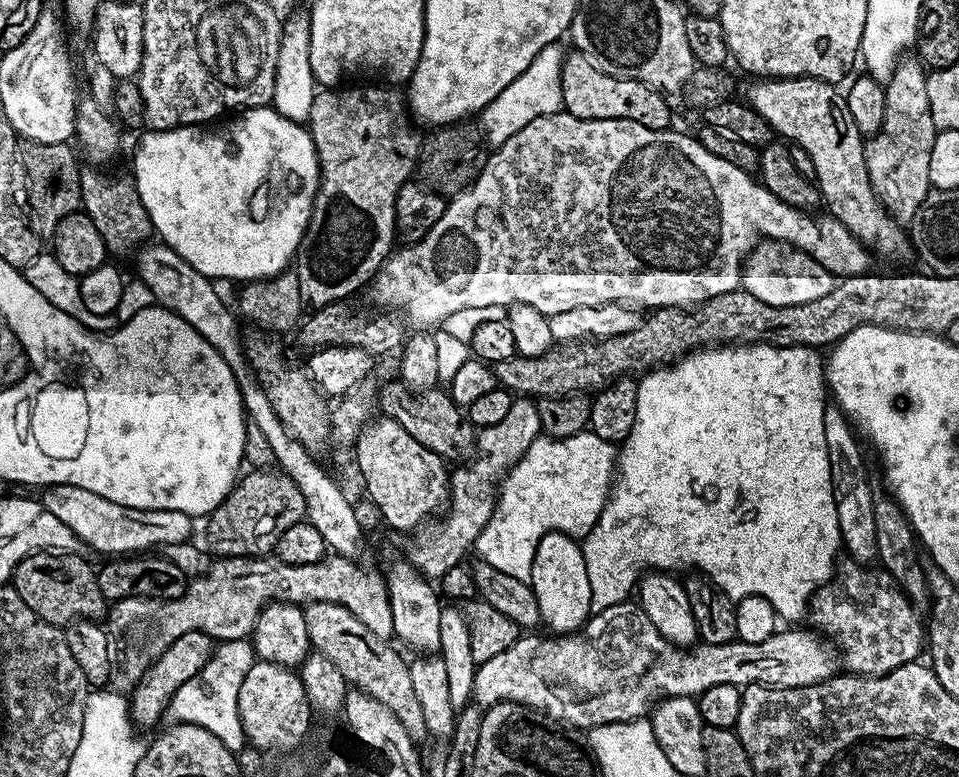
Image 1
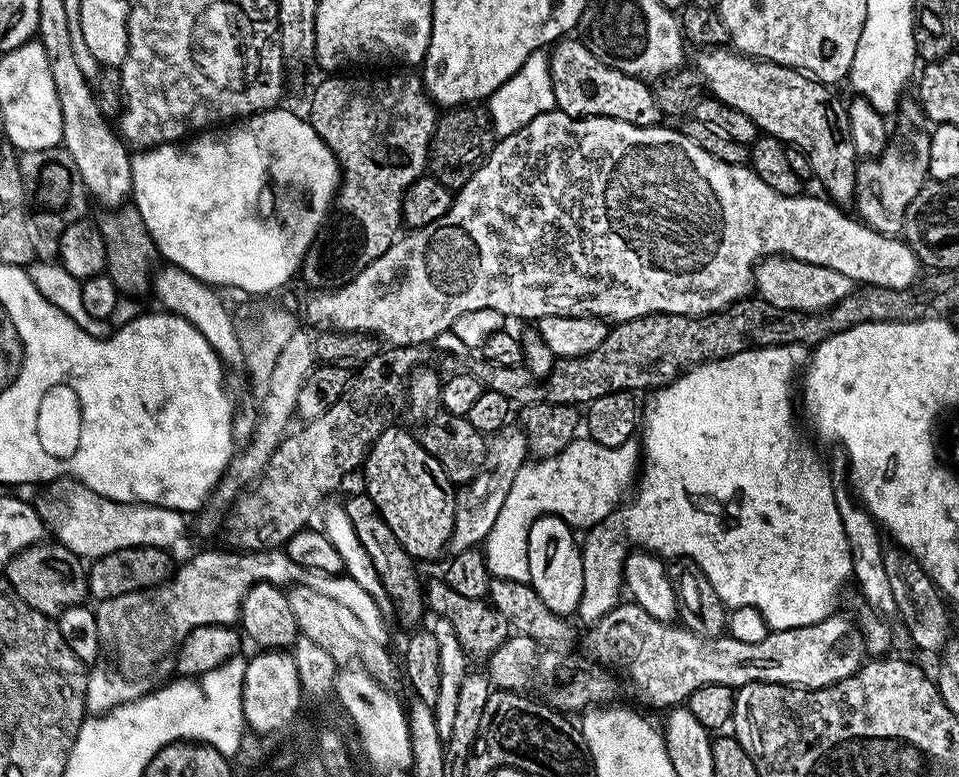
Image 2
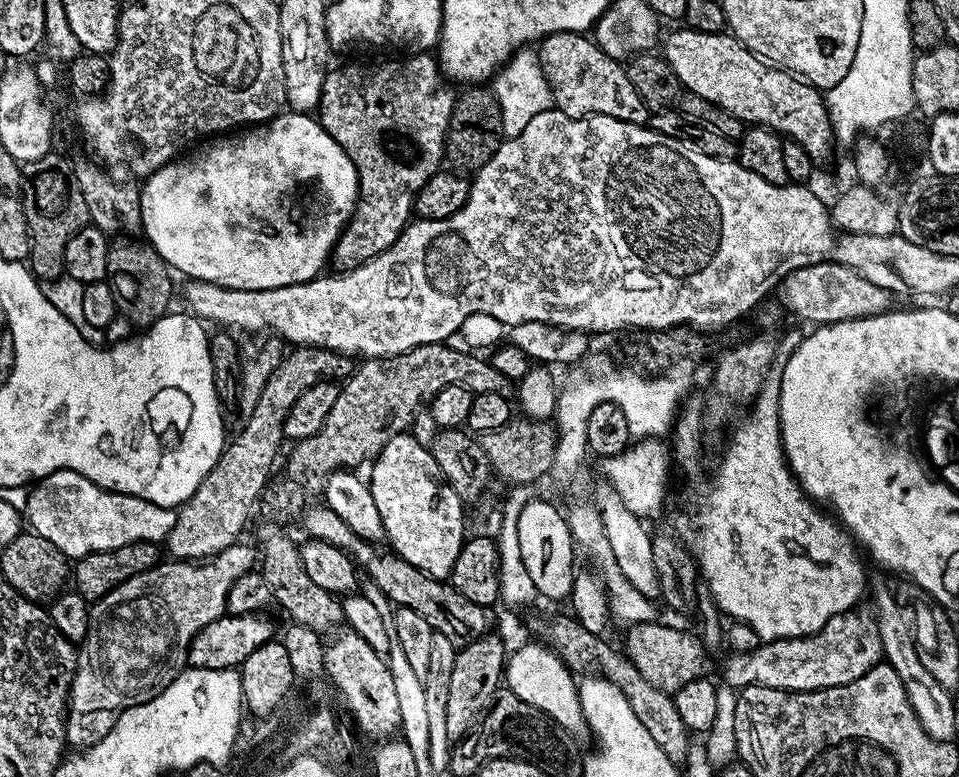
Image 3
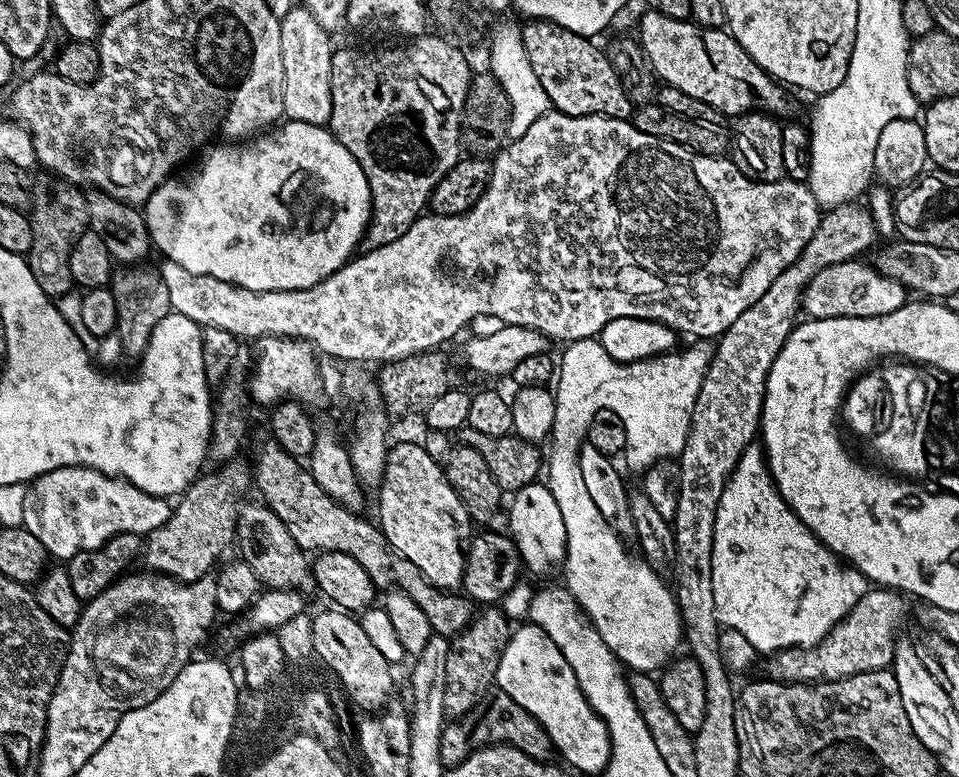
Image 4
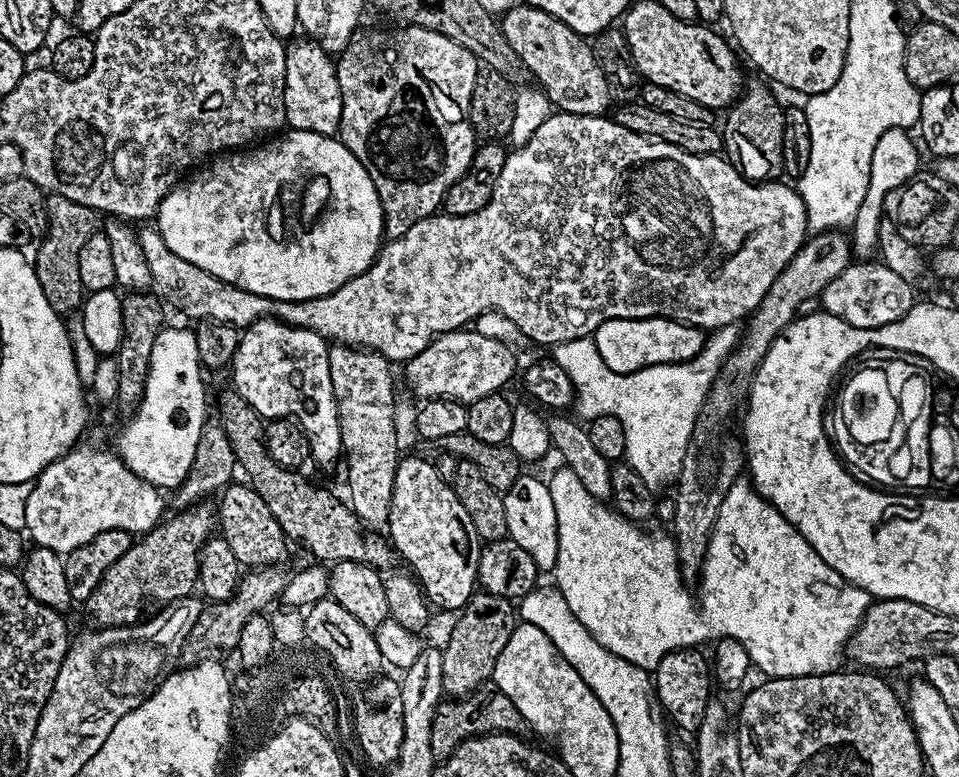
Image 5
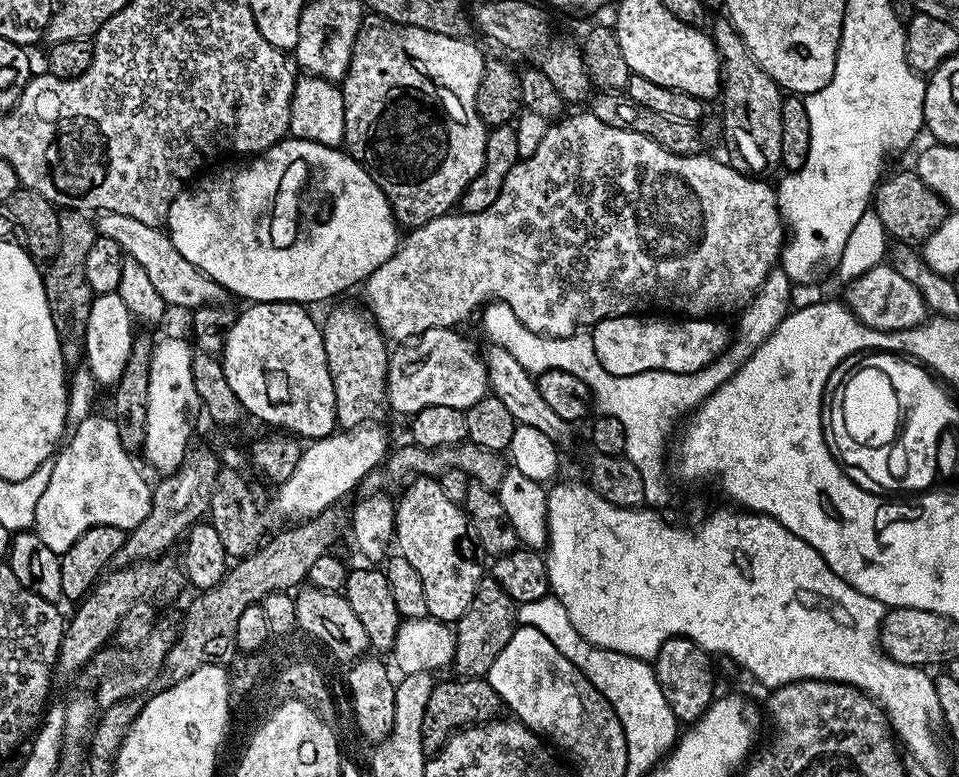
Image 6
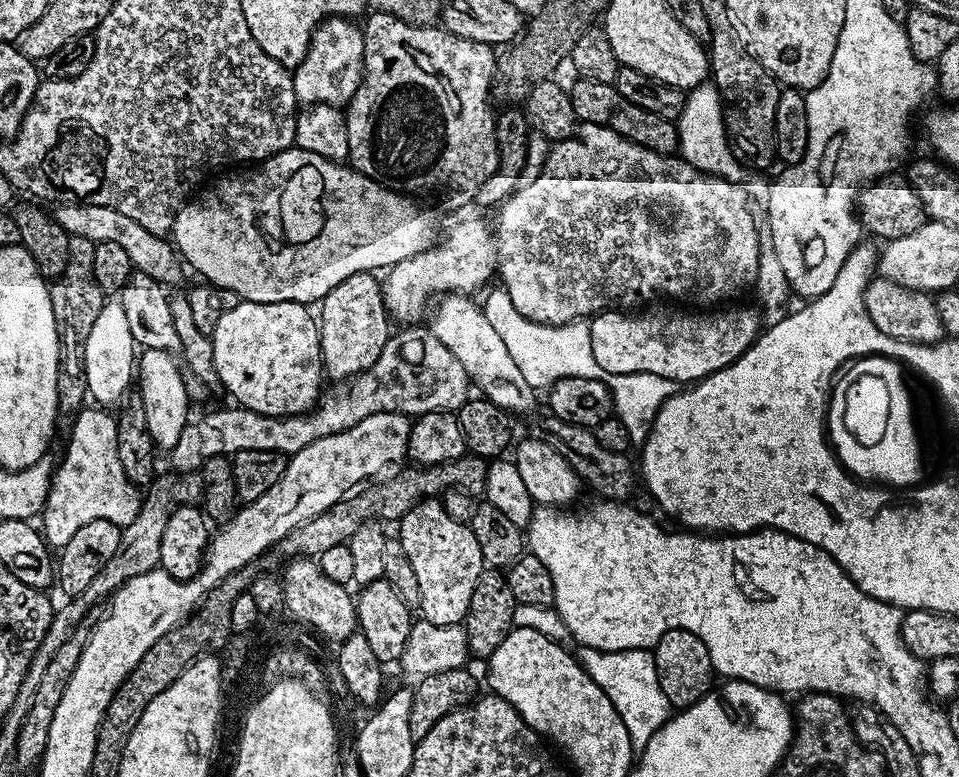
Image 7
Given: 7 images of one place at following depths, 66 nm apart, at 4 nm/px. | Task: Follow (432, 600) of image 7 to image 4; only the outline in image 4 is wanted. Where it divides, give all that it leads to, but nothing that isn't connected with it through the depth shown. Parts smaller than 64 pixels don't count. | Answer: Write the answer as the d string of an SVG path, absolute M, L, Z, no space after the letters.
M420 442L414 444L393 443L388 449L384 463L384 474L378 489L380 495L380 520L378 527L383 532L388 544L399 556L405 556L436 588L456 590L464 583L464 567L468 541L474 535L474 525L468 516L466 506L454 494L441 464L426 454Z

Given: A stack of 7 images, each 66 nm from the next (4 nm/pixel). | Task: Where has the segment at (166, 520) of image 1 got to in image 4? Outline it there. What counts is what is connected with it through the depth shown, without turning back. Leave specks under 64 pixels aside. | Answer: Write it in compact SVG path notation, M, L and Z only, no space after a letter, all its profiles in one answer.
M81 464L50 470L46 474L36 477L27 487L28 493L22 509L24 519L22 526L26 530L30 530L30 534L34 534L34 538L38 538L38 542L42 542L49 557L56 559L57 556L60 559L57 561L60 562L67 562L71 556L79 552L100 548L118 534L129 532L143 537L147 533L158 530L158 526L162 526L166 522L166 518L170 518L173 509L173 505L165 497L151 496L138 490L138 486L134 486L130 482L107 476L93 468L83 468Z

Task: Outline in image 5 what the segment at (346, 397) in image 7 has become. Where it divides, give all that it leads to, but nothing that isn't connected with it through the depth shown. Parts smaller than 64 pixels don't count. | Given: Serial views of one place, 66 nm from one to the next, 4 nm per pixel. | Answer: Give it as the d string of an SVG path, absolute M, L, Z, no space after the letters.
M475 330L443 332L441 336L428 343L426 350L406 361L403 365L404 380L408 383L409 390L420 396L421 401L459 400L466 405L482 402L488 396L497 395L501 391L500 387L511 378L512 371L516 368L516 356L508 348L511 347L505 341L486 338L486 334Z

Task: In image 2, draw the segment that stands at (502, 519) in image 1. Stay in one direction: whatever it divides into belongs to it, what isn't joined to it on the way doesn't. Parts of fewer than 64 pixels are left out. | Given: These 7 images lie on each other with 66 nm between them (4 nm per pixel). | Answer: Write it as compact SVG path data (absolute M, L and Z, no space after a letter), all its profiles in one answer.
M577 438L556 456L523 464L518 474L514 474L514 483L494 522L494 530L490 530L482 545L493 577L527 584L530 578L528 535L532 523L539 516L557 516L574 530L587 530L602 523L625 499L624 491L633 487L641 460L642 448L635 439L611 448L587 438Z

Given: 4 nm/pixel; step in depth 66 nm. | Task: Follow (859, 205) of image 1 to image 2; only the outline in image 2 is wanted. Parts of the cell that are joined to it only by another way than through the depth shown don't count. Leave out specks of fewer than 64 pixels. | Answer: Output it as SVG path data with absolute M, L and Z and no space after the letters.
M728 46L710 48L697 56L700 57L694 63L694 68L703 80L703 87L717 100L726 102L726 106L742 110L742 114L746 114L746 118L750 118L750 122L754 122L763 135L778 138L786 146L795 146L806 153L815 183L820 183L828 191L825 192L827 199L844 206L847 200L849 203L855 197L858 157L848 136L848 109L845 101L840 101L829 85L821 84L796 68L745 56Z

